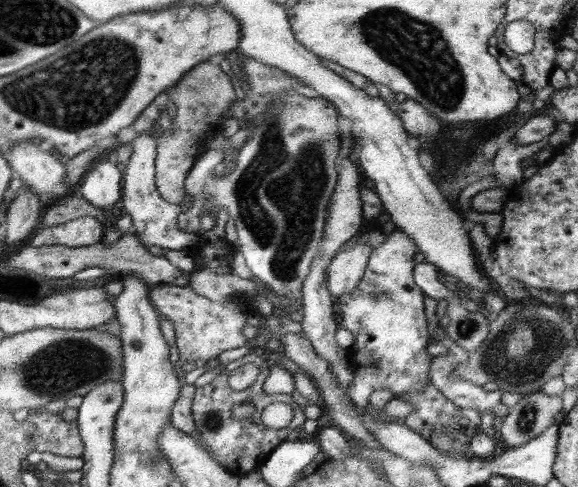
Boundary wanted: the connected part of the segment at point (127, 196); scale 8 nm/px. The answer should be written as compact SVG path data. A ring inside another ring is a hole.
M149 131L138 133L138 136L131 142L132 156L126 165L125 176L122 179L121 204L129 217L132 217L131 240L142 243L148 248L151 245L158 245L161 248L174 249L175 251L190 249L199 243L202 237L199 234L192 235L181 231L178 226L178 218L184 211L192 206L192 197L187 193L184 200L179 204L172 204L165 201L156 188L155 160L157 140L149 134Z

